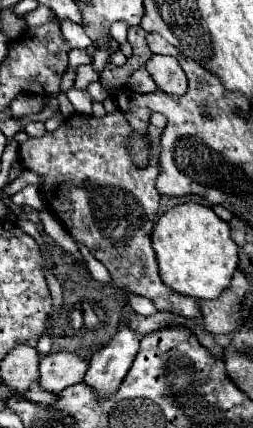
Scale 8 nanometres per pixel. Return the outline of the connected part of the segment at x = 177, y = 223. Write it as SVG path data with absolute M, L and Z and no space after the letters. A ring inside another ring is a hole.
M183 203L161 215L153 229L153 249L157 253L161 281L179 295L193 299L217 299L229 287L237 269L237 245L231 239L229 225L215 215L211 207Z

